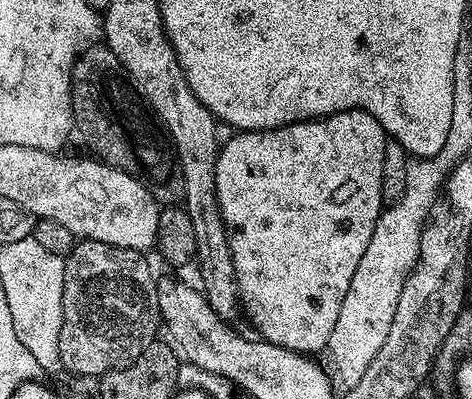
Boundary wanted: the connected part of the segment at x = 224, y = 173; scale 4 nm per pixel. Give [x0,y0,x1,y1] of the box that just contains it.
[216,111,387,349]

